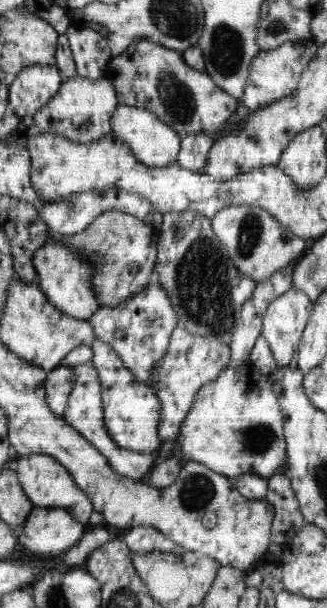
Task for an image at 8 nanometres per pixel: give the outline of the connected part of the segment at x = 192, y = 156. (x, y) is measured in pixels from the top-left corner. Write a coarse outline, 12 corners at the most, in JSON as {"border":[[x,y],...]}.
{"border":[[210,132],[182,135],[176,163],[203,173]]}

